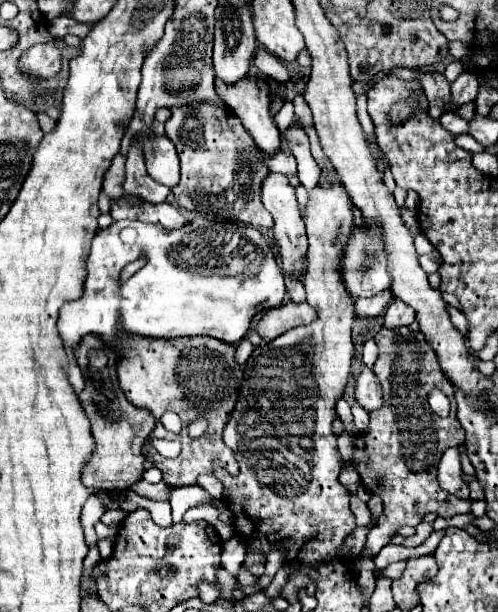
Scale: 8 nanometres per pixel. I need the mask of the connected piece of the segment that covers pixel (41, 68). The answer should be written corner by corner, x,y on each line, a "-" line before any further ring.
38,44
22,56
22,68
28,76
52,78
62,68
62,54
54,44

